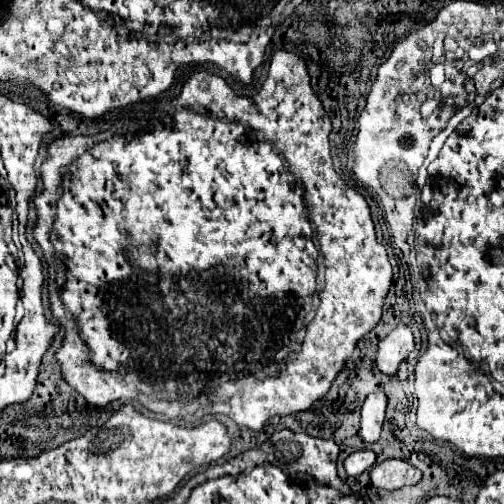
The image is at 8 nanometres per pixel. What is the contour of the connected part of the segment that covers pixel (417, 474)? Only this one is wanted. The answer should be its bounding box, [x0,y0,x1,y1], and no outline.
[370,459,422,491]

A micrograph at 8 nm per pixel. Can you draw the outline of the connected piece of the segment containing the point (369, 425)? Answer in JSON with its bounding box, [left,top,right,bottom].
[360,391,386,443]

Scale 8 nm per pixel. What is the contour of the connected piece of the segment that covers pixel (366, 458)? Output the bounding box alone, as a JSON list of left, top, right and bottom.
[344,449,376,475]

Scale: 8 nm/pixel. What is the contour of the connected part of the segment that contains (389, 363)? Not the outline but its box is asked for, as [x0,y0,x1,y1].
[376,325,414,375]

